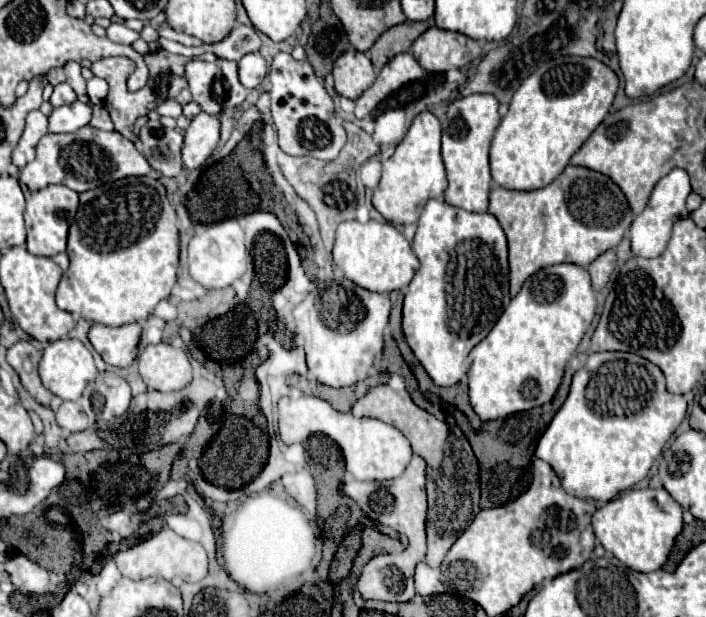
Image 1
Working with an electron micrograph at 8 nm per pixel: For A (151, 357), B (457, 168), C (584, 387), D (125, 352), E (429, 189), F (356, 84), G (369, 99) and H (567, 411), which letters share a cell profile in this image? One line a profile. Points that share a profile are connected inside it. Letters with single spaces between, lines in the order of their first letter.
A
B
C H
D
E
F
G

